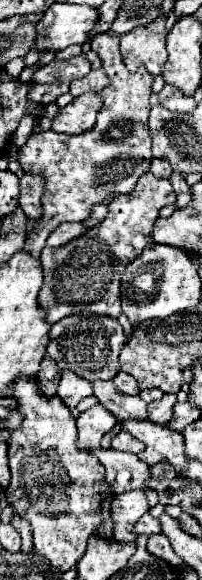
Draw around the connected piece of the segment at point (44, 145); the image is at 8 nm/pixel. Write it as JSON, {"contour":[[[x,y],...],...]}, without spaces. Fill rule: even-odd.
{"contour":[[[112,32],[98,34],[92,38],[92,50],[100,54],[102,58],[102,68],[110,76],[110,86],[100,92],[100,98],[104,102],[97,114],[96,128],[82,134],[82,136],[64,136],[56,132],[34,132],[28,138],[28,144],[20,148],[18,162],[24,168],[24,172],[30,174],[42,174],[46,178],[46,190],[44,190],[44,216],[38,220],[32,230],[28,232],[28,240],[24,244],[24,250],[30,254],[40,254],[40,250],[46,246],[48,234],[60,226],[62,222],[82,222],[90,216],[90,208],[94,204],[110,204],[114,196],[120,194],[130,194],[142,174],[150,170],[152,162],[152,138],[150,138],[150,128],[148,128],[148,118],[150,118],[150,94],[152,94],[152,78],[146,74],[146,70],[138,70],[130,74],[120,58],[118,52],[118,36]]]}

